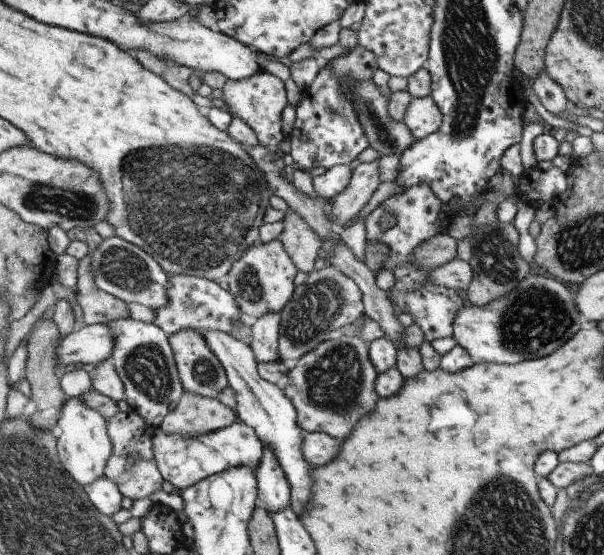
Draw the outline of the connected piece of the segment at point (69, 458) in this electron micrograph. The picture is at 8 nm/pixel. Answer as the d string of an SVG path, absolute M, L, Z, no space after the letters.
M78 395L68 398L64 403L57 427L60 433L58 453L61 454L61 461L68 473L87 489L92 483L96 483L98 478L104 477L108 460L112 455L113 445L108 433L108 419L100 411L88 407L82 395Z

